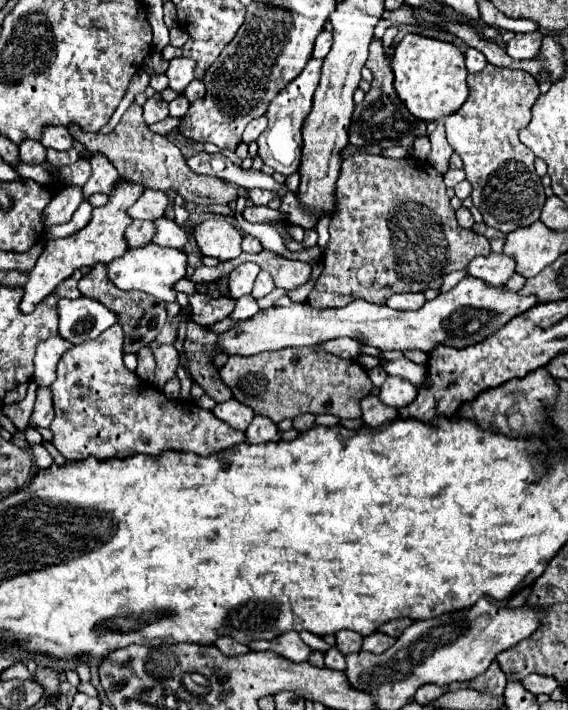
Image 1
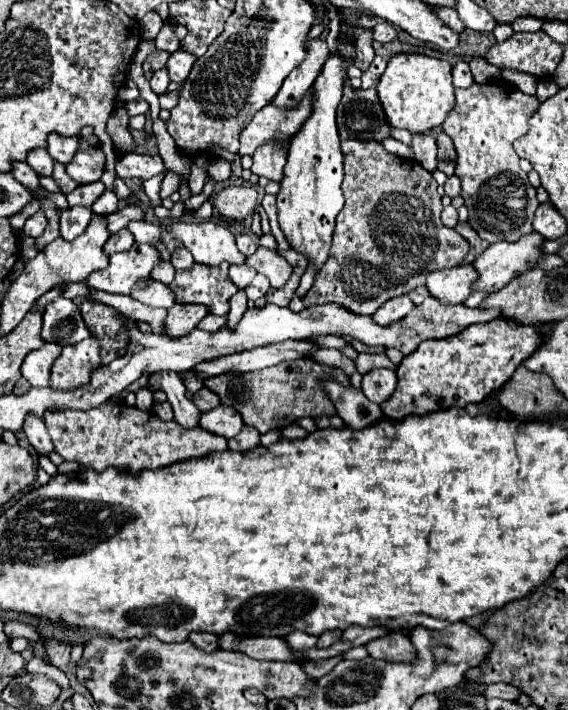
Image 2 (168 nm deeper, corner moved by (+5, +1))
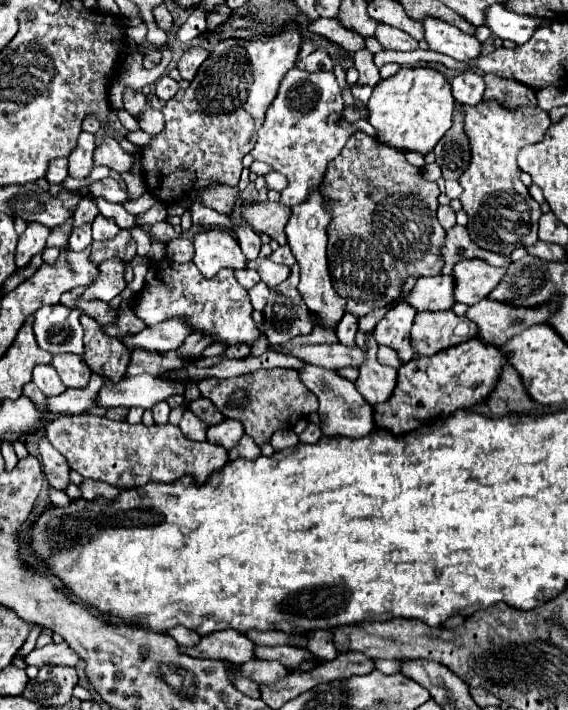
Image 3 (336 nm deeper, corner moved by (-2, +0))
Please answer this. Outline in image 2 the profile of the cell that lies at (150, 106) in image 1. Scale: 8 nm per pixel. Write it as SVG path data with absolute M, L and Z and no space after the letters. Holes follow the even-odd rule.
M138 97L136 101L130 101L130 103L126 103L126 107L128 107L128 113L134 117L134 115L144 115L144 113L148 113L150 111L150 105L142 99L142 97Z

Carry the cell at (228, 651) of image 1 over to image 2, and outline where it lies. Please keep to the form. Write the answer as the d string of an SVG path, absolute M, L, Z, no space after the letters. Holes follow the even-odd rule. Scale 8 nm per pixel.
M192 633L188 639L206 653L218 651L218 635L214 635L214 633Z

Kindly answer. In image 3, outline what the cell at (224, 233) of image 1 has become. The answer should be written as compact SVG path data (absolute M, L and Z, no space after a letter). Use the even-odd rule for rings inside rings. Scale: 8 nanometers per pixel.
M219 228L203 230L193 238L193 264L205 278L213 278L221 268L241 270L247 264L237 240Z

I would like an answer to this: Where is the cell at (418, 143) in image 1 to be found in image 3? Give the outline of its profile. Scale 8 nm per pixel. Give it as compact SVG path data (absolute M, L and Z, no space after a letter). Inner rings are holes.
M291 68L281 80L279 92L267 110L251 156L269 164L275 172L281 172L289 180L287 190L281 192L281 204L297 206L303 204L309 192L321 184L327 164L341 152L347 138L355 132L373 136L375 128L371 128L367 120L357 120L353 124L345 120L343 96L333 72L307 72Z

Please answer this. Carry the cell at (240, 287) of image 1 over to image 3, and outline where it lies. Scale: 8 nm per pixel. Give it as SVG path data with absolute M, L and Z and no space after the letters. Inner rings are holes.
M247 268L235 270L235 278L237 278L237 282L239 282L245 290L251 290L251 288L259 282L259 274L257 274L255 270L247 270Z

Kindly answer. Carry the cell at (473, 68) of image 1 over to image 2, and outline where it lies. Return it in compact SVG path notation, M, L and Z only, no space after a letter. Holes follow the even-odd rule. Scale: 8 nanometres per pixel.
M458 61L452 69L452 75L454 75L454 87L470 87L474 83L470 65L466 61Z

